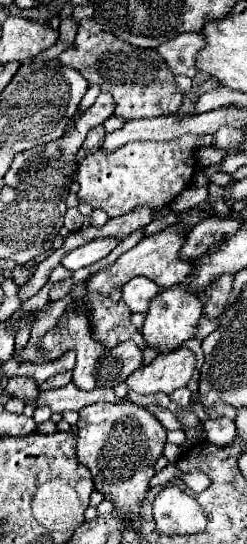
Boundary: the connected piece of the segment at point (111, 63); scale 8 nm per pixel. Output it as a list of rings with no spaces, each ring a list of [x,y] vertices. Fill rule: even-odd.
[[[92,18],[80,20],[76,40],[60,54],[60,62],[78,70],[90,86],[96,84],[100,90],[110,92],[116,100],[116,116],[124,120],[176,114],[182,104],[182,94],[176,88],[174,74],[168,70],[158,52],[150,48],[136,48],[118,40],[116,36],[104,32]]]

